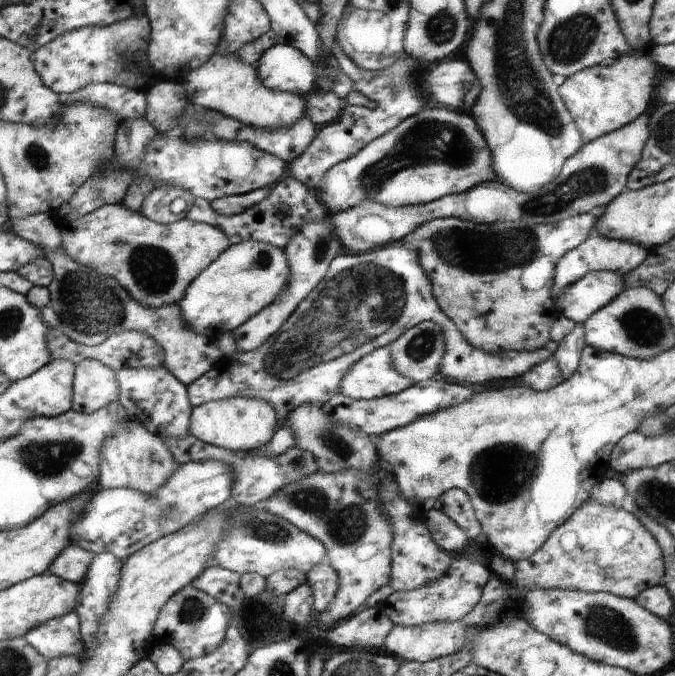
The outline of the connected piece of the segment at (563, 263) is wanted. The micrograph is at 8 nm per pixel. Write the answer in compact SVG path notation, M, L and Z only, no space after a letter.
M592 232L582 245L576 246L576 248L568 252L566 256L560 258L558 264L556 264L555 286L553 288L554 303L555 298L558 298L560 294L563 294L564 290L566 290L568 286L574 285L576 281L586 276L587 273L590 273L591 271L612 271L626 275L630 273L632 269L636 269L642 265L647 256L647 249L643 246L638 246L638 244L633 242L624 242L624 240L604 238L604 236L600 236Z

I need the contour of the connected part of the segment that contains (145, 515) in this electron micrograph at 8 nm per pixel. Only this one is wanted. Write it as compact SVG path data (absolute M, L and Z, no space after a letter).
M192 461L179 465L172 474L171 480L166 482L162 488L156 490L155 494L142 494L140 490L132 488L95 488L88 500L87 512L76 520L72 529L73 538L69 544L83 547L84 550L91 551L94 555L109 552L116 558L130 558L132 554L146 548L151 542L158 541L159 538L166 537L190 525L195 518L202 517L225 504L231 496L232 486L235 484L235 473L233 468L224 462L196 462Z

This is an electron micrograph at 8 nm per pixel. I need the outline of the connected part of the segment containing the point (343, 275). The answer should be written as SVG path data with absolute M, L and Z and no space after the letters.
M402 243L390 244L367 253L350 254L341 252L328 266L326 276L320 280L318 286L300 302L298 308L291 314L290 320L283 328L269 338L264 345L252 352L238 350L235 354L223 356L214 369L208 370L202 377L197 378L192 385L186 386L191 408L210 401L229 398L255 398L271 402L275 406L280 422L285 422L288 414L308 402L324 404L331 400L334 394L340 393L342 381L364 357L375 350L388 347L399 340L403 334L422 321L435 322L446 339L446 356L443 357L439 377L454 383L481 385L492 380L510 380L519 378L524 372L532 370L534 366L546 362L553 354L546 348L531 351L488 352L482 348L474 348L464 340L458 328L446 312L439 306L435 294L432 292L431 279L420 262L417 252L410 250Z

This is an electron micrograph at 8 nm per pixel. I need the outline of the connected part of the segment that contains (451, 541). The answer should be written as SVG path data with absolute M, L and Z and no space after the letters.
M432 508L424 516L431 529L432 538L435 538L444 550L460 554L468 546L467 533L450 520L444 511Z

